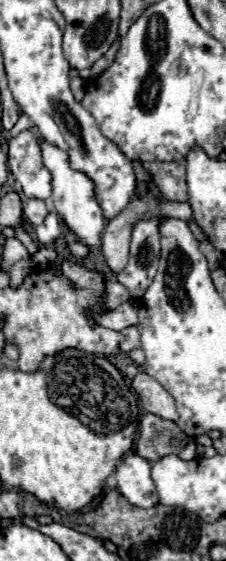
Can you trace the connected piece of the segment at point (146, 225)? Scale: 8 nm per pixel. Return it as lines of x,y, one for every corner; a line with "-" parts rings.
162,217
140,221
132,233
130,245
130,261
118,273
118,281
128,289
134,301
142,299
148,285
152,283
158,271
158,257
160,257
160,235
158,225

